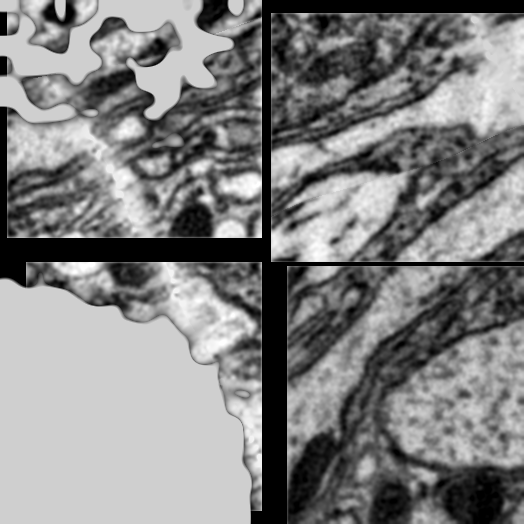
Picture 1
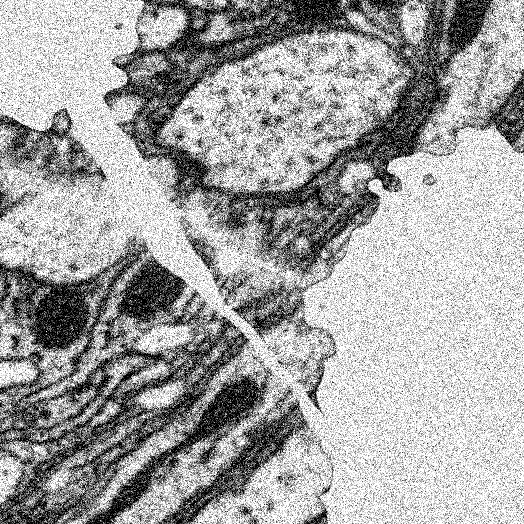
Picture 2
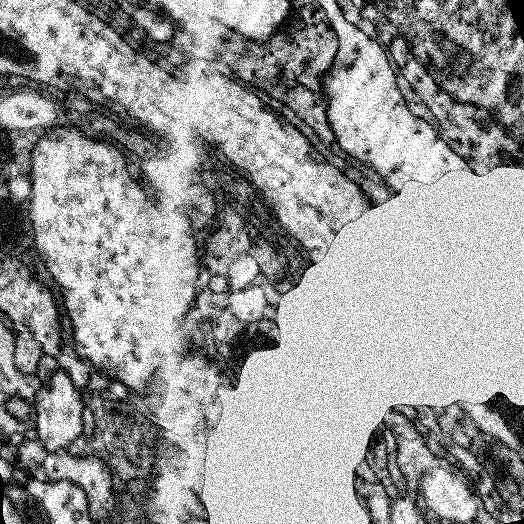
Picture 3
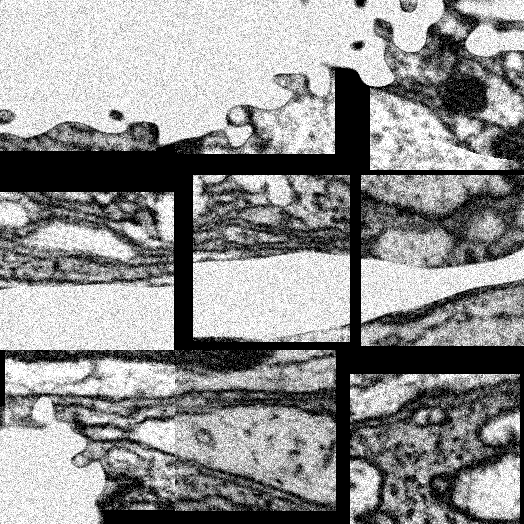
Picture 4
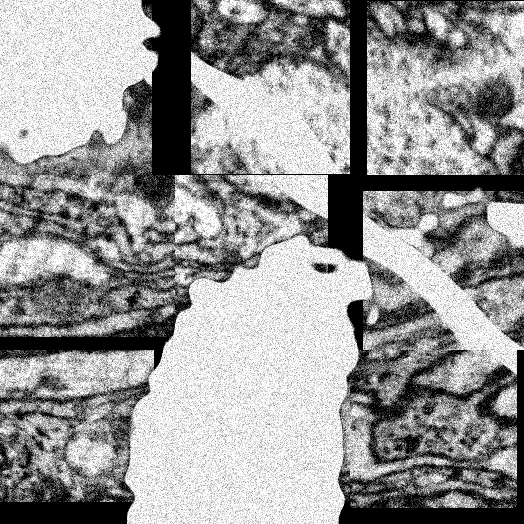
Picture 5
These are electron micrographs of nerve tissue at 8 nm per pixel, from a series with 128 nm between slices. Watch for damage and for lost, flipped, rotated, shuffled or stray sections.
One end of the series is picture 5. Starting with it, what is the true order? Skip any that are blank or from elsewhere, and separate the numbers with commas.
5, 4, 3, 2, 1

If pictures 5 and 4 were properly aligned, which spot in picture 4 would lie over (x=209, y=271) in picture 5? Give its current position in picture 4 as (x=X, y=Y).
(x=276, y=229)

